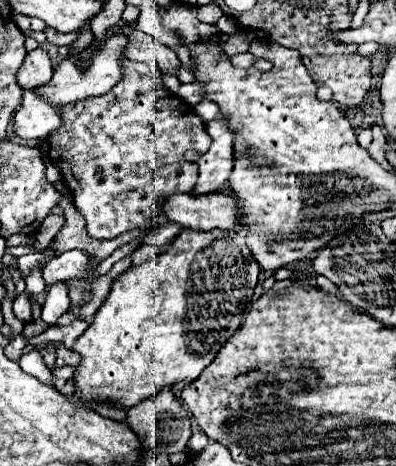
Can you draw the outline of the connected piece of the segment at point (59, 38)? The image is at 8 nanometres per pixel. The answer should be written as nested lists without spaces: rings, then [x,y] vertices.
[[[46,27],[44,33],[52,45],[72,45],[78,39],[78,33],[60,33],[60,31],[50,29],[50,27]]]

